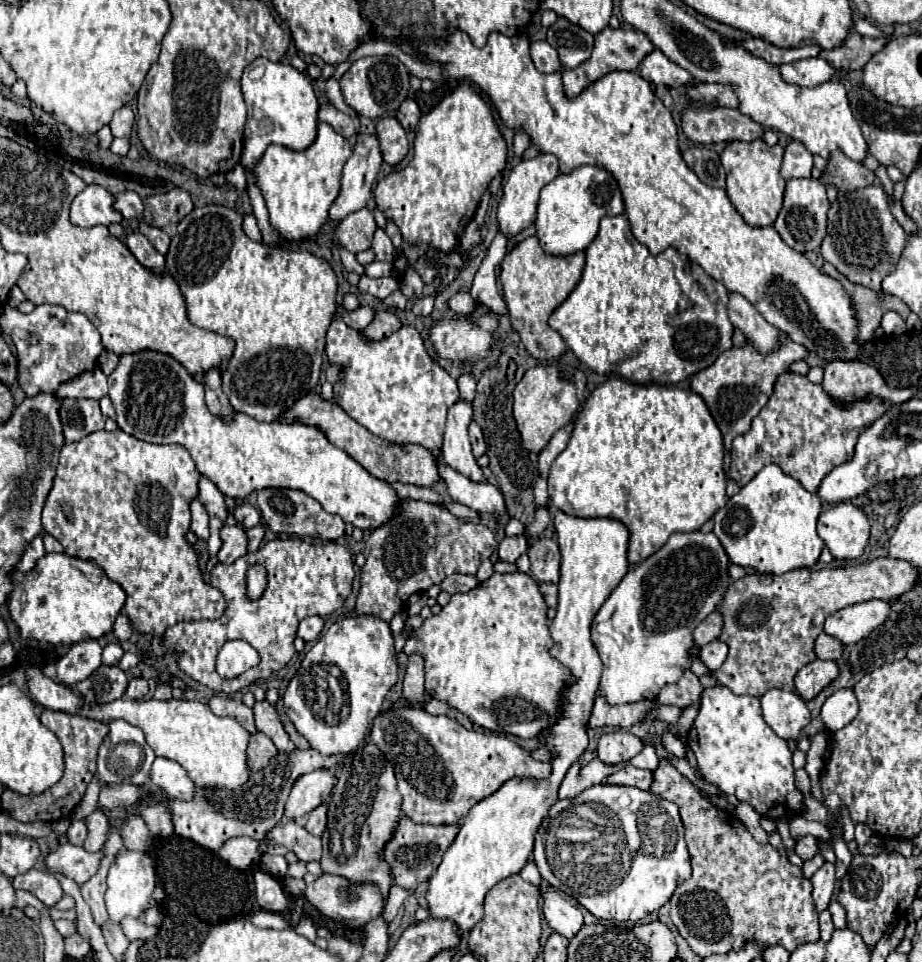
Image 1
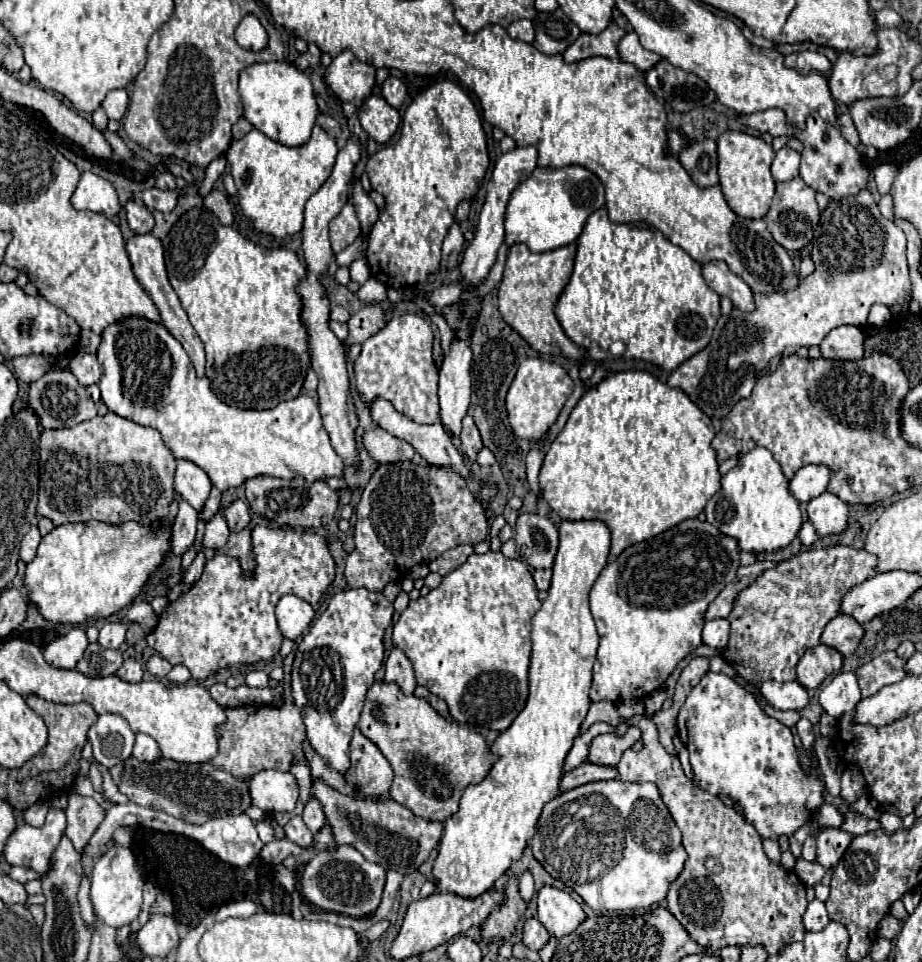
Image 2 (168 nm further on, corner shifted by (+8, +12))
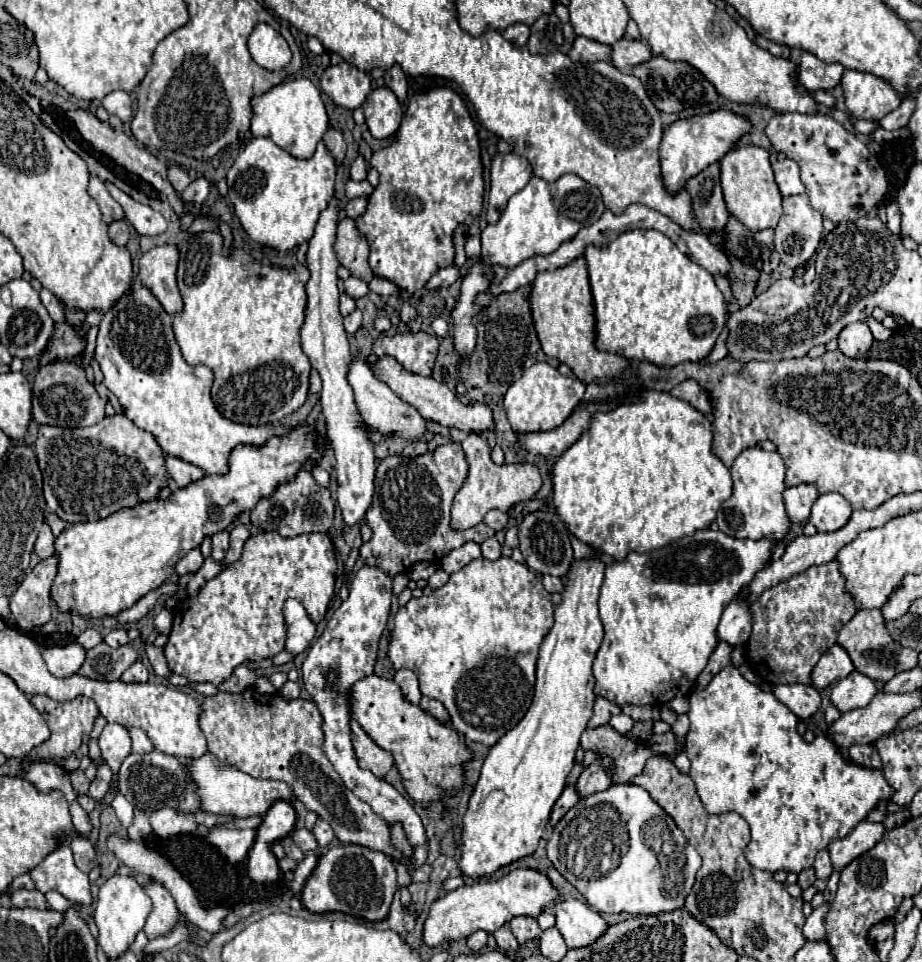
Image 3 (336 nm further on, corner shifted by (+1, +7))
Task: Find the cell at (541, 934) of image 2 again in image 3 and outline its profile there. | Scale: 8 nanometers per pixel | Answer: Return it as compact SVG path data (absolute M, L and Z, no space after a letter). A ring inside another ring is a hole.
M514 917L508 925L518 943L530 943L542 935L542 929L538 927L534 917Z

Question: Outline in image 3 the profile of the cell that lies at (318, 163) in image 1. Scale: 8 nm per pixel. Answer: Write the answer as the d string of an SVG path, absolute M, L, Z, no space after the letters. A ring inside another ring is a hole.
M254 137L240 151L228 175L228 199L252 241L280 251L294 249L312 239L320 213L334 193L336 163L324 143L310 159L296 159L268 137Z

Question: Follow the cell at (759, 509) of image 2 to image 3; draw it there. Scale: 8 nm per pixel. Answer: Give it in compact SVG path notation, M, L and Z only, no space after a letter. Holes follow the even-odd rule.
M760 447L744 449L730 467L734 481L734 493L726 499L718 511L718 527L722 533L738 539L762 539L770 537L774 541L784 541L790 531L790 521L784 511L784 461L778 453L764 451Z

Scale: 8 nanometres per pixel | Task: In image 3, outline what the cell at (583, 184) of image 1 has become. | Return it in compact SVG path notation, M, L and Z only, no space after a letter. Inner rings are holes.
M564 175L554 183L532 177L522 191L508 199L500 219L482 231L480 259L490 267L500 265L512 269L532 255L550 255L560 247L560 243L572 239L582 227L592 225L604 209L600 191L576 175Z

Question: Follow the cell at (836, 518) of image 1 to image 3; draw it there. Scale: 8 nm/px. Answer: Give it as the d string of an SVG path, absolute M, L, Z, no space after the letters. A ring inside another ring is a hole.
M824 493L814 501L810 521L820 533L830 533L844 527L850 515L852 507L840 493Z

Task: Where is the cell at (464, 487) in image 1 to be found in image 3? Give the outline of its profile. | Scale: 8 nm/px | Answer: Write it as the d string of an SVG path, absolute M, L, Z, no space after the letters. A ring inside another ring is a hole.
M352 359L346 377L348 377L348 383L354 389L356 407L360 409L360 415L364 417L366 425L370 425L372 429L376 429L376 431L380 431L384 435L392 433L392 435L406 437L406 439L420 437L426 431L426 421L420 417L420 413L416 409L412 409L412 405L400 401L400 397L396 397L396 393L392 393L392 389L388 385L378 381L364 361Z

